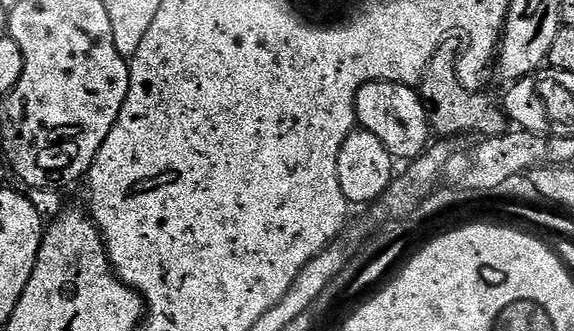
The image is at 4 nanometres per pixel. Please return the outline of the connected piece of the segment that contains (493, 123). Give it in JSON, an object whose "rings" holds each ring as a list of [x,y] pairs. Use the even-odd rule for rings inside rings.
{"rings":[[[445,43],[436,49],[435,55],[424,72],[424,78],[420,80],[418,92],[424,99],[424,108],[428,110],[428,123],[433,134],[441,133],[444,137],[460,137],[463,133],[481,133],[481,138],[501,137],[503,133],[509,132],[510,122],[508,114],[504,112],[499,104],[496,105],[484,94],[484,91],[467,89],[461,83],[456,74],[456,63],[458,60],[458,49],[452,43]]]}

